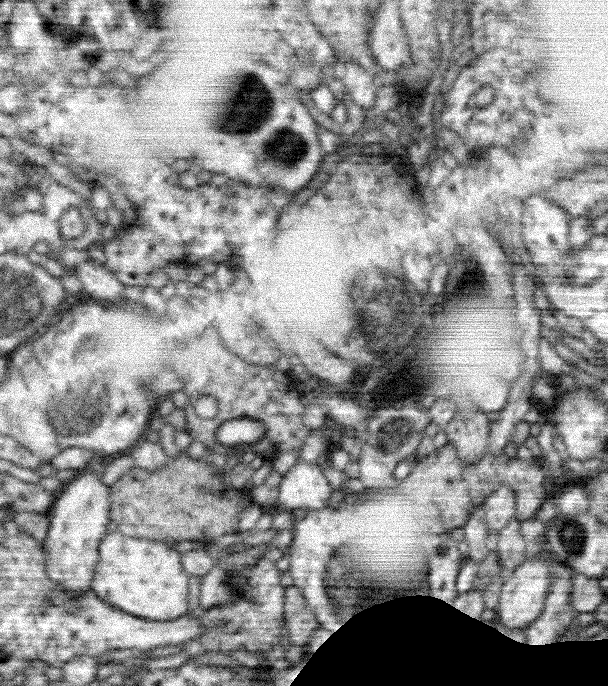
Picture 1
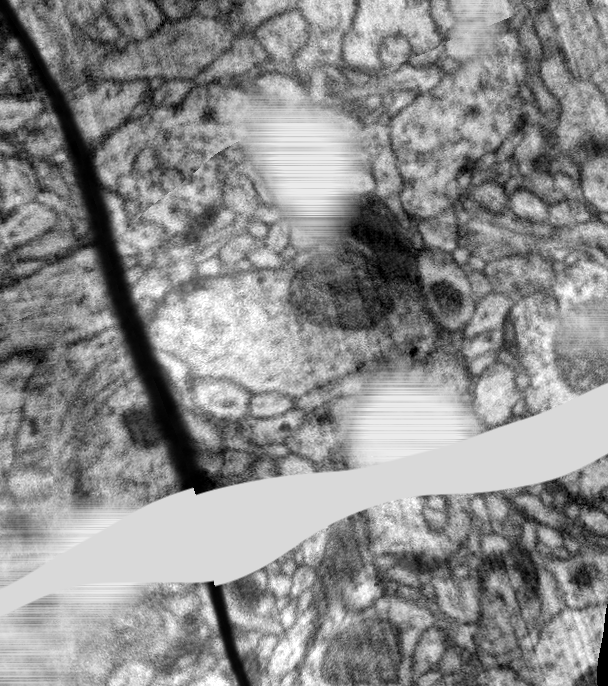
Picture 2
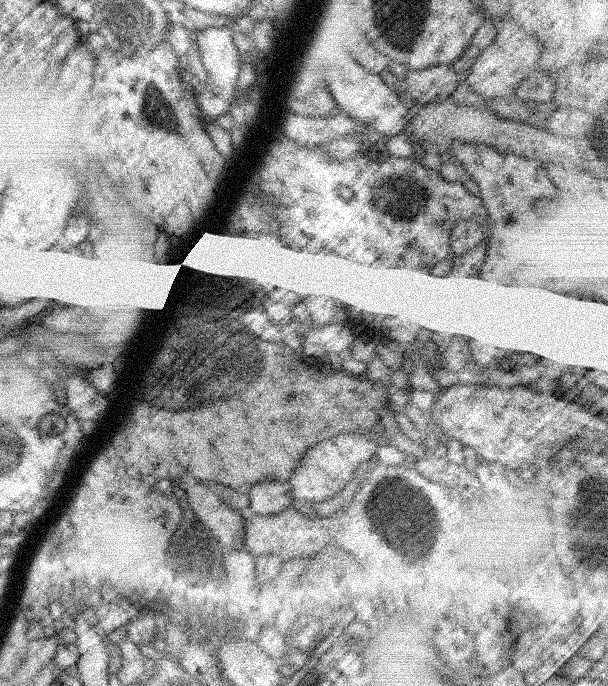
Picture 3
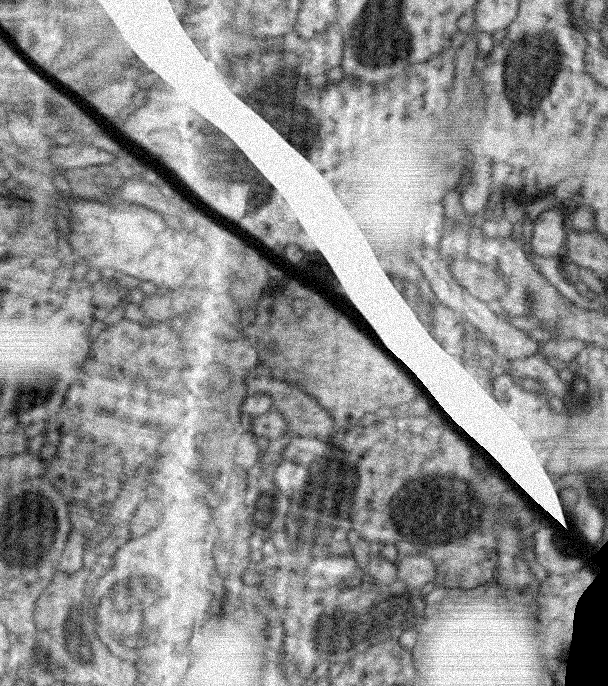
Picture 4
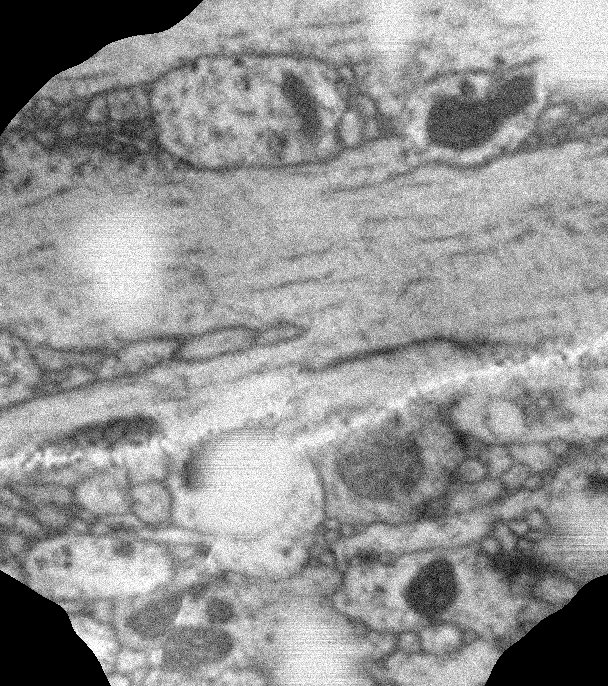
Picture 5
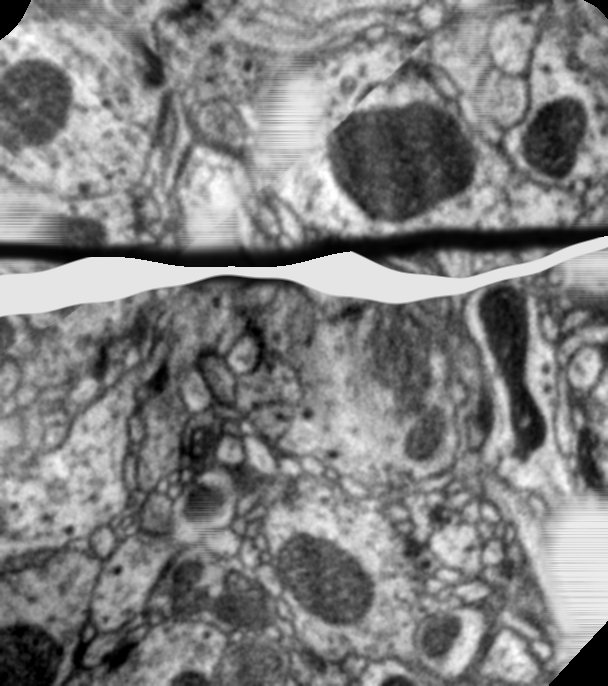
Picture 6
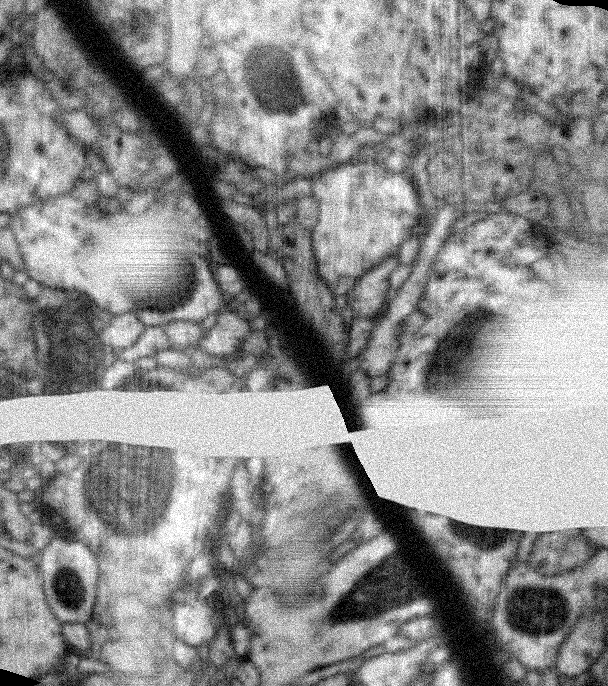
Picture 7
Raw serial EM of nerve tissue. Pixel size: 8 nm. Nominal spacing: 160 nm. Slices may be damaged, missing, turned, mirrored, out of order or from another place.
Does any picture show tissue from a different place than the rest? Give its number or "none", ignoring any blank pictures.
5

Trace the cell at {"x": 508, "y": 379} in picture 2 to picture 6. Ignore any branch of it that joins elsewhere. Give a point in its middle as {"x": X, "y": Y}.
{"x": 458, "y": 546}

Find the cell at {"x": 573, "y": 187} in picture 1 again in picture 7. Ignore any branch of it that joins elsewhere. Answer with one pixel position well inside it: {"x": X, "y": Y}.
{"x": 557, "y": 550}

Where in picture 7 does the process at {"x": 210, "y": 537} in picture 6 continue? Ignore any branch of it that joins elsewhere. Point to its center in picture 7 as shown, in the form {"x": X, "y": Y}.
{"x": 122, "y": 332}

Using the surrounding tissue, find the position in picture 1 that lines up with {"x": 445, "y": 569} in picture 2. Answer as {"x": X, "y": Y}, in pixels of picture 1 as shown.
{"x": 182, "y": 457}

